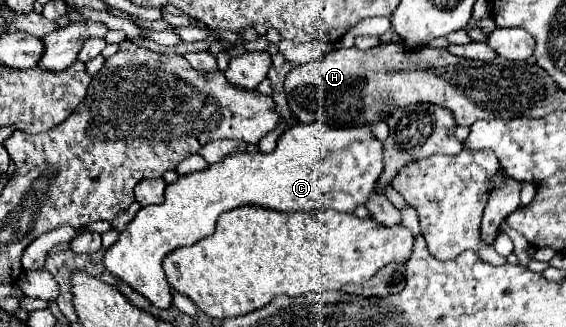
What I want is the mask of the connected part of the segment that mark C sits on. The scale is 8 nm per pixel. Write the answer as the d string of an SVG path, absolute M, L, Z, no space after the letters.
M296 123L286 129L272 153L236 153L228 155L224 161L210 165L204 171L180 175L174 183L166 185L166 199L160 205L142 207L128 227L120 233L118 241L106 249L102 263L104 267L128 283L134 291L144 295L154 307L170 309L172 289L168 287L166 275L162 271L162 259L178 247L194 245L196 239L212 235L220 213L232 211L244 205L258 205L264 209L274 209L282 213L290 211L326 211L334 209L338 213L354 213L358 205L366 205L374 195L376 181L384 171L382 143L376 141L372 127L328 127L326 123Z

